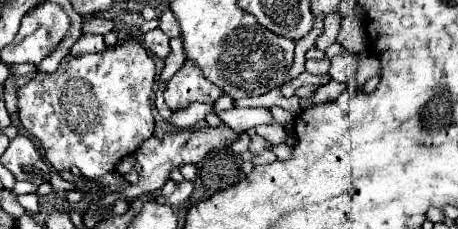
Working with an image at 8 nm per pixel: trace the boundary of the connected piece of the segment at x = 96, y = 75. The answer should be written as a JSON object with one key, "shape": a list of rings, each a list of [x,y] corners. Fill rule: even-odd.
{"shape":[[[130,39],[114,49],[82,57],[64,57],[54,73],[36,71],[34,79],[18,89],[18,117],[26,131],[40,139],[46,159],[58,171],[78,167],[88,179],[98,179],[112,173],[120,159],[132,155],[142,141],[152,137],[154,117],[150,109],[150,93],[154,85],[156,67],[140,41]]]}

